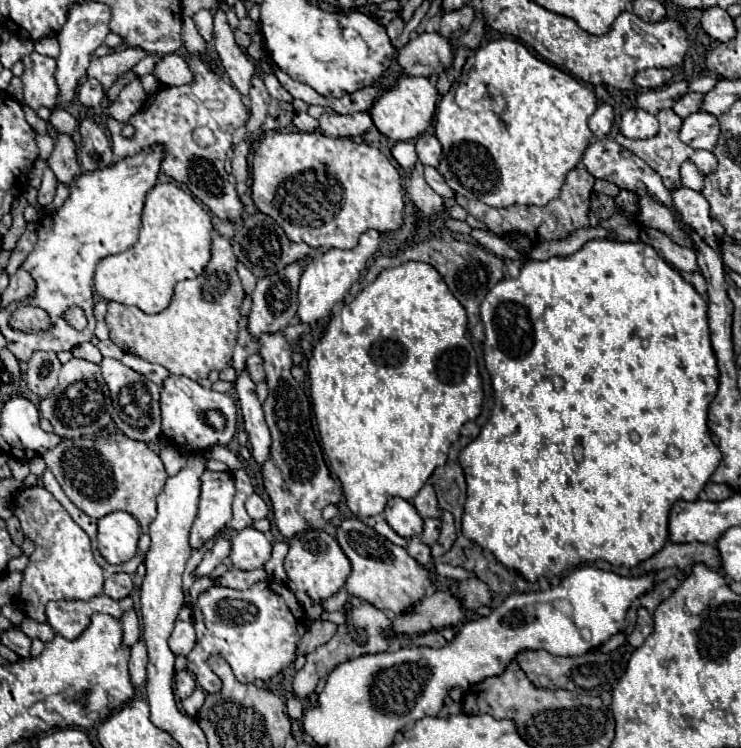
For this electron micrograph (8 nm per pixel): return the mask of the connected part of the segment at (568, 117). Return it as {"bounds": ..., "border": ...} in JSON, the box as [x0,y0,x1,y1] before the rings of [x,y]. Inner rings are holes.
{"bounds":[434,39,594,207],"border":[[[516,39],[490,41],[467,59],[461,77],[438,105],[434,131],[448,163],[440,163],[438,171],[466,199],[478,199],[490,207],[510,207],[516,203],[542,207],[558,197],[566,173],[582,159],[592,137],[588,117],[594,111],[594,91],[578,79],[538,59]]]}

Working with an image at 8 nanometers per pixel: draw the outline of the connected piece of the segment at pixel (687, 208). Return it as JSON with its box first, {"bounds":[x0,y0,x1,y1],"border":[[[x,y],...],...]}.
{"bounds":[672,187,725,251],"border":[[[680,187],[680,189],[672,191],[672,197],[674,197],[674,209],[682,215],[684,223],[690,229],[698,231],[700,237],[710,247],[714,247],[716,251],[719,251],[725,230],[722,229],[722,225],[718,225],[710,217],[710,205],[704,199],[704,195],[698,193],[698,191],[692,191],[688,187]]]}

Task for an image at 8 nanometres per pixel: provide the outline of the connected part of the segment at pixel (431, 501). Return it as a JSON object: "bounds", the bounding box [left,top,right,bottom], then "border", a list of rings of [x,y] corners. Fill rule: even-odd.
{"bounds":[412,483,440,519],"border":[[[426,483],[418,495],[412,499],[414,507],[418,509],[418,513],[426,519],[426,517],[440,517],[440,509],[438,509],[438,501],[436,501],[436,493],[434,487],[430,483]]]}

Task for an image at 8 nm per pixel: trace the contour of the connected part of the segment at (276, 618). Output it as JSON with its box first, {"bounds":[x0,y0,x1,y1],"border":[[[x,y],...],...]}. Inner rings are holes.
{"bounds":[188,581,306,693],"border":[[[260,581],[246,591],[236,591],[236,589],[228,589],[228,587],[210,587],[206,593],[202,593],[198,597],[192,611],[194,611],[192,621],[196,627],[198,641],[196,641],[194,649],[188,653],[188,671],[196,677],[198,685],[206,693],[218,693],[222,687],[220,677],[208,665],[210,655],[222,655],[230,663],[236,679],[242,683],[252,683],[256,679],[268,681],[294,661],[296,643],[302,637],[302,633],[306,631],[306,619],[304,619],[302,605],[298,603],[294,593],[286,585],[274,583],[274,581]]]}

